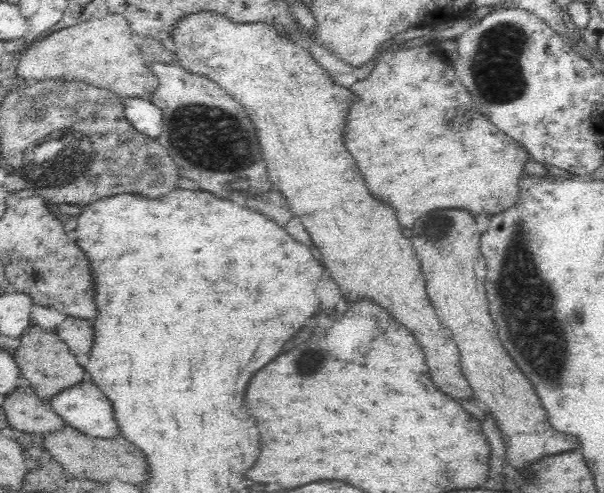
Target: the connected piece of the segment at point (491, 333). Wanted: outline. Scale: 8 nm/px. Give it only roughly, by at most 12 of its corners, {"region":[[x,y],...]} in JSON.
{"region":[[438,209],[412,246],[505,461],[576,450],[489,313],[474,216]]}

